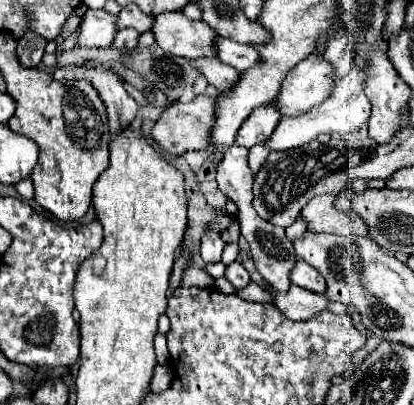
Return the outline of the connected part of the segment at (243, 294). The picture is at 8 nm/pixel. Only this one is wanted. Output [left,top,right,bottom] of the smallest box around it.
[236,282,272,302]

